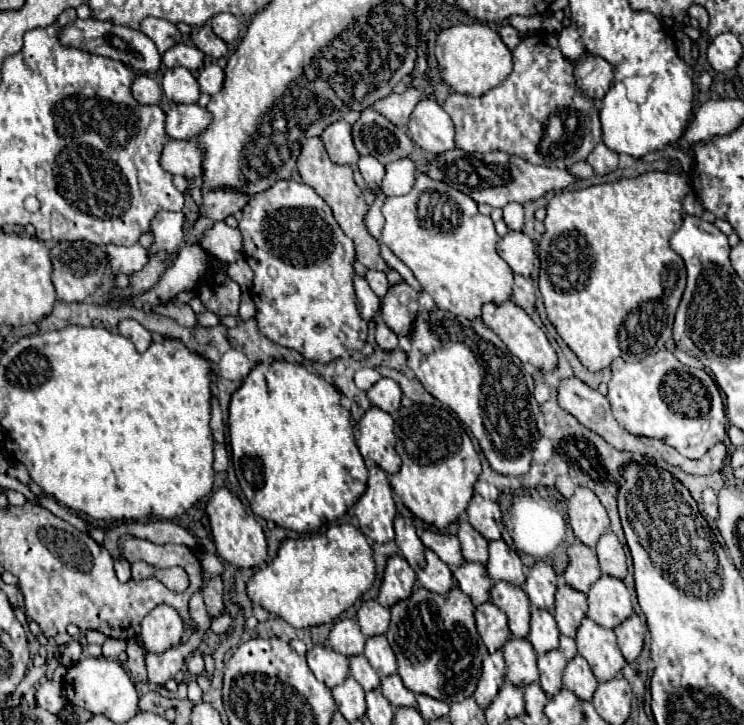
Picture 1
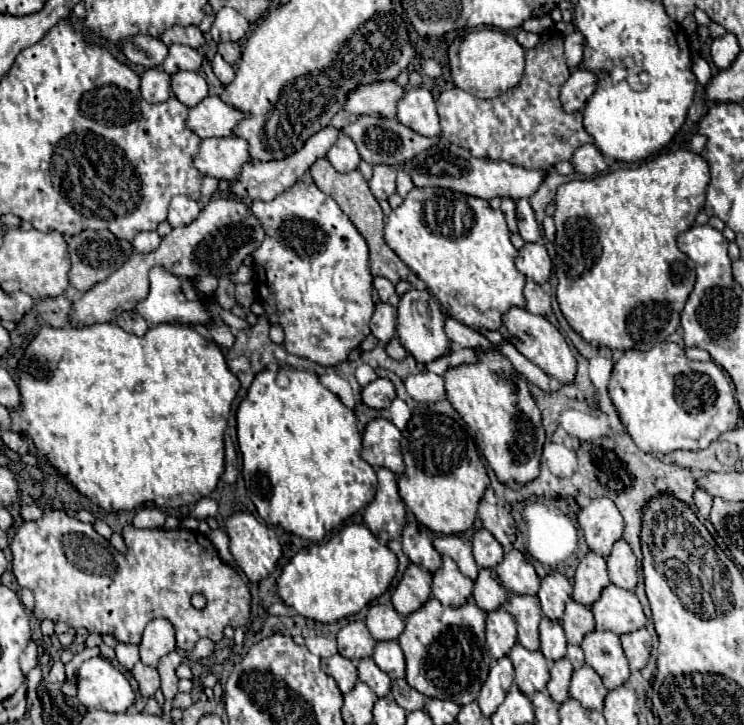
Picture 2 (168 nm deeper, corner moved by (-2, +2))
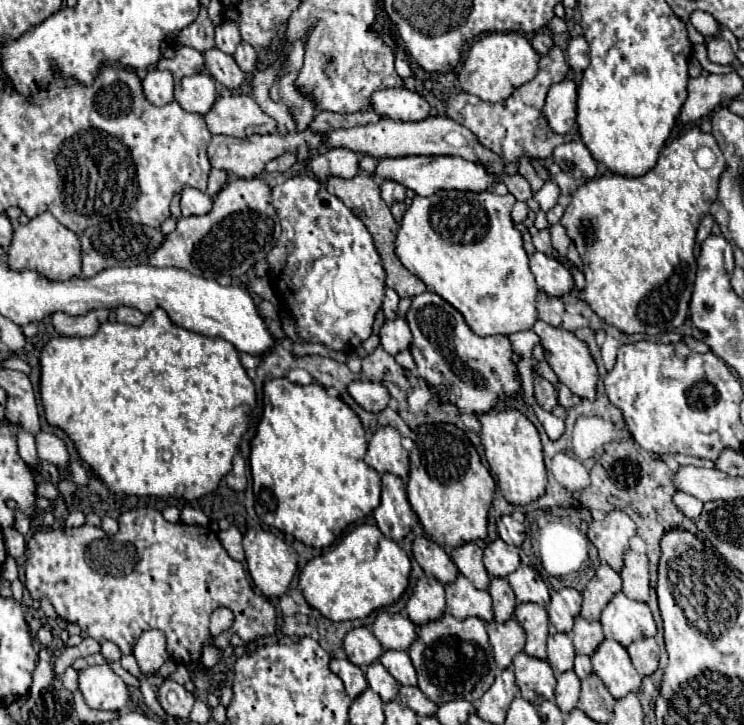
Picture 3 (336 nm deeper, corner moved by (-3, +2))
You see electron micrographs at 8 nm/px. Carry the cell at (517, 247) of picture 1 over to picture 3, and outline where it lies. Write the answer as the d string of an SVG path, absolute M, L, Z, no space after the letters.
M543 252L531 254L529 260L531 260L529 262L531 272L537 280L539 290L543 290L545 294L555 296L555 298L561 298L573 290L575 282L573 282L573 276L565 264L545 256Z

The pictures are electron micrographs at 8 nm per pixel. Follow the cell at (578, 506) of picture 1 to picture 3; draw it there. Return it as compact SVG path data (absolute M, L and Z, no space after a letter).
M613 510L613 512L609 512L601 522L593 522L593 524L589 526L587 536L589 536L589 540L597 546L601 562L607 562L613 570L619 572L619 570L623 568L623 556L625 556L625 552L629 550L629 540L635 536L635 522L633 522L627 514L623 514L621 510Z

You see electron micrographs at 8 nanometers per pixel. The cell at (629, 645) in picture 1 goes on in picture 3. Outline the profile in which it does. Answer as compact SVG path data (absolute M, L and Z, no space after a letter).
M643 638L639 642L633 642L631 646L627 646L627 652L631 656L633 666L637 668L637 672L641 676L651 676L657 670L661 650L659 650L655 638Z

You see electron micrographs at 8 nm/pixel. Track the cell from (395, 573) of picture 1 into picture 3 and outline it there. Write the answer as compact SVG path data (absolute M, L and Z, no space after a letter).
M433 576L417 580L413 596L407 602L407 614L417 626L439 620L445 614L445 586Z

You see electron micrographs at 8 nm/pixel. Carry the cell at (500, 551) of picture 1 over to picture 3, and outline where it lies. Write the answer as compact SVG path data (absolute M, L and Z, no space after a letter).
M521 566L513 574L509 574L507 580L517 596L517 602L535 602L539 606L549 604L549 588L541 580L539 572L531 566Z

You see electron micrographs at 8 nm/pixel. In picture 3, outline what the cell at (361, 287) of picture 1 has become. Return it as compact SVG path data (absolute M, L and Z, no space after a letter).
M395 318L391 322L385 322L381 332L379 332L379 338L381 338L381 346L391 354L399 354L401 350L409 350L411 346L411 330L407 326L407 322L403 318Z

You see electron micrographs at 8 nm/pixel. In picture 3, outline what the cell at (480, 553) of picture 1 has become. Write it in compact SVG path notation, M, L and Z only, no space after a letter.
M501 538L485 548L485 568L495 578L507 578L521 566L521 556L517 546L505 544Z

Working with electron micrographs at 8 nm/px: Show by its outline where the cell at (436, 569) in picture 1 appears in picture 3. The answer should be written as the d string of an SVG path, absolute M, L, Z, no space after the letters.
M459 574L453 584L447 584L445 592L447 592L447 612L453 614L457 620L465 620L471 616L477 616L483 622L493 620L489 592L477 590L463 574Z

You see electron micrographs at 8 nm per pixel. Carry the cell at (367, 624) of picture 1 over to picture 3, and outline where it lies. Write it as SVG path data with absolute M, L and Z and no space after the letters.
M379 612L373 624L373 634L385 650L409 650L417 640L417 626L401 614Z

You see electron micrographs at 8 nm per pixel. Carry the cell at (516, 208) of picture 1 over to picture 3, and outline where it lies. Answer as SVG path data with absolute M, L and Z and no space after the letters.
M537 232L535 236L533 236L533 244L535 244L535 248L539 250L539 252L543 252L543 254L547 254L547 256L551 256L551 258L557 258L557 250L553 248L553 244L551 244L551 236L549 236L549 232Z

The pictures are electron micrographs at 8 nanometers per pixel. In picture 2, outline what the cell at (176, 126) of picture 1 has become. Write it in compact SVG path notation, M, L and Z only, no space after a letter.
M206 96L198 106L188 110L186 126L200 138L230 136L232 128L242 120L238 110L226 106L218 96Z

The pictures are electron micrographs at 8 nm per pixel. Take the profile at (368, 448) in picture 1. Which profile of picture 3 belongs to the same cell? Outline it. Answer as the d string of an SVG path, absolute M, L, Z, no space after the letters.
M381 426L369 442L365 462L379 474L395 474L403 480L409 476L409 452L401 446L401 434L391 426Z

